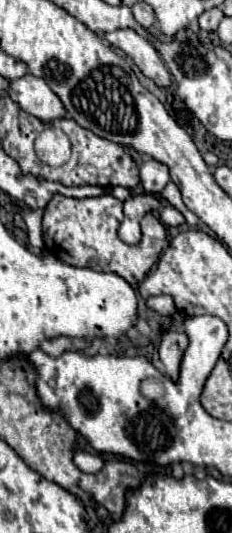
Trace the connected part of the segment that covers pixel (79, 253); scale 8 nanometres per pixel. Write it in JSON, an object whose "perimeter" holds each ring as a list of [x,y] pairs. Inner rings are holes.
{"perimeter":[[[56,194],[44,212],[42,234],[46,250],[52,252],[58,260],[72,266],[86,266],[100,272],[116,272],[134,288],[144,280],[150,268],[158,262],[162,246],[166,244],[166,230],[158,218],[150,212],[142,218],[142,240],[136,246],[128,246],[118,238],[120,222],[124,220],[122,202],[112,194],[98,198],[66,198]]]}

